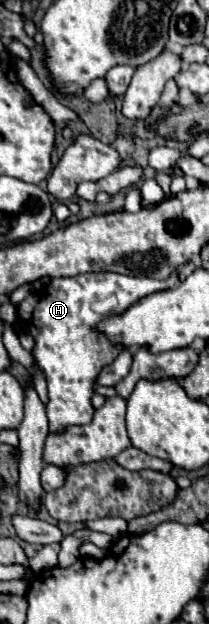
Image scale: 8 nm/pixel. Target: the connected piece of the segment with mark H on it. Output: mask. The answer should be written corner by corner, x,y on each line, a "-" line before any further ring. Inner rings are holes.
92,272
78,274
72,278
54,278
44,290
30,292
18,304
18,322
26,334
34,338
36,348
32,350
38,366
44,370
48,382
48,404
46,414
50,422
50,434
60,434
68,426
84,426
94,416
92,396
100,370
108,366
124,348
112,344
104,332
98,332
96,324
102,320
90,306
96,298
106,298
114,294
118,306
114,314
122,314
132,304
148,294
174,288
178,276
172,274
164,282
148,282
146,278
122,276
114,272

